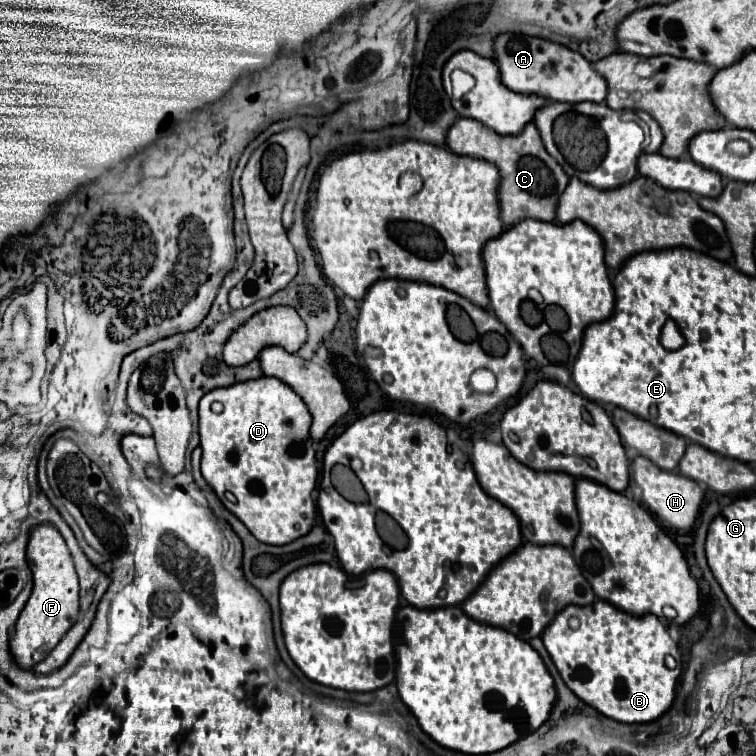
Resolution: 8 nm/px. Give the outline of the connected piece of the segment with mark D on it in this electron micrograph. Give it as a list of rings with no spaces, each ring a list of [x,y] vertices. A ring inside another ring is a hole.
[[[256,378],[238,382],[228,388],[208,392],[200,400],[200,446],[202,446],[202,474],[216,490],[222,504],[238,516],[244,526],[264,544],[284,546],[300,536],[306,536],[316,520],[316,502],[312,492],[316,488],[318,468],[314,446],[310,442],[312,414],[302,398],[278,378]],[[220,402],[222,412],[212,412],[212,404]],[[226,492],[236,496],[236,504],[226,498]]]

